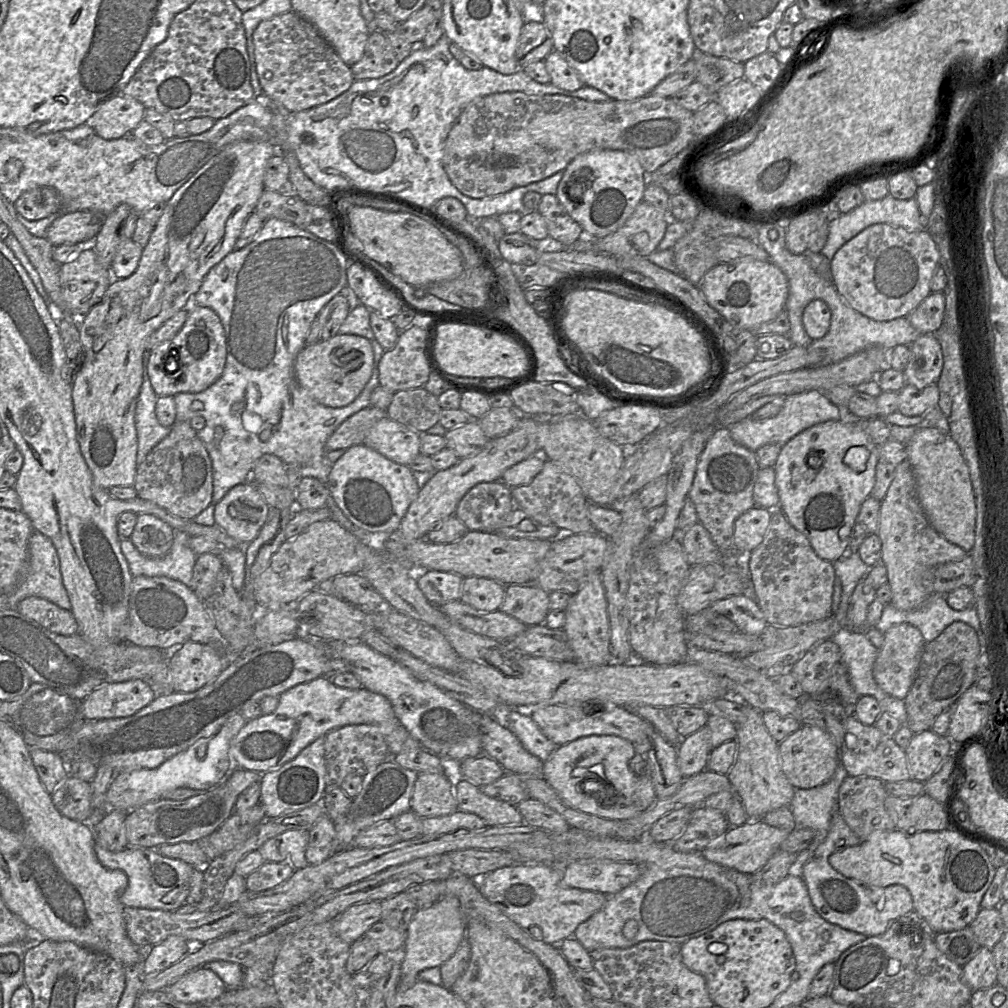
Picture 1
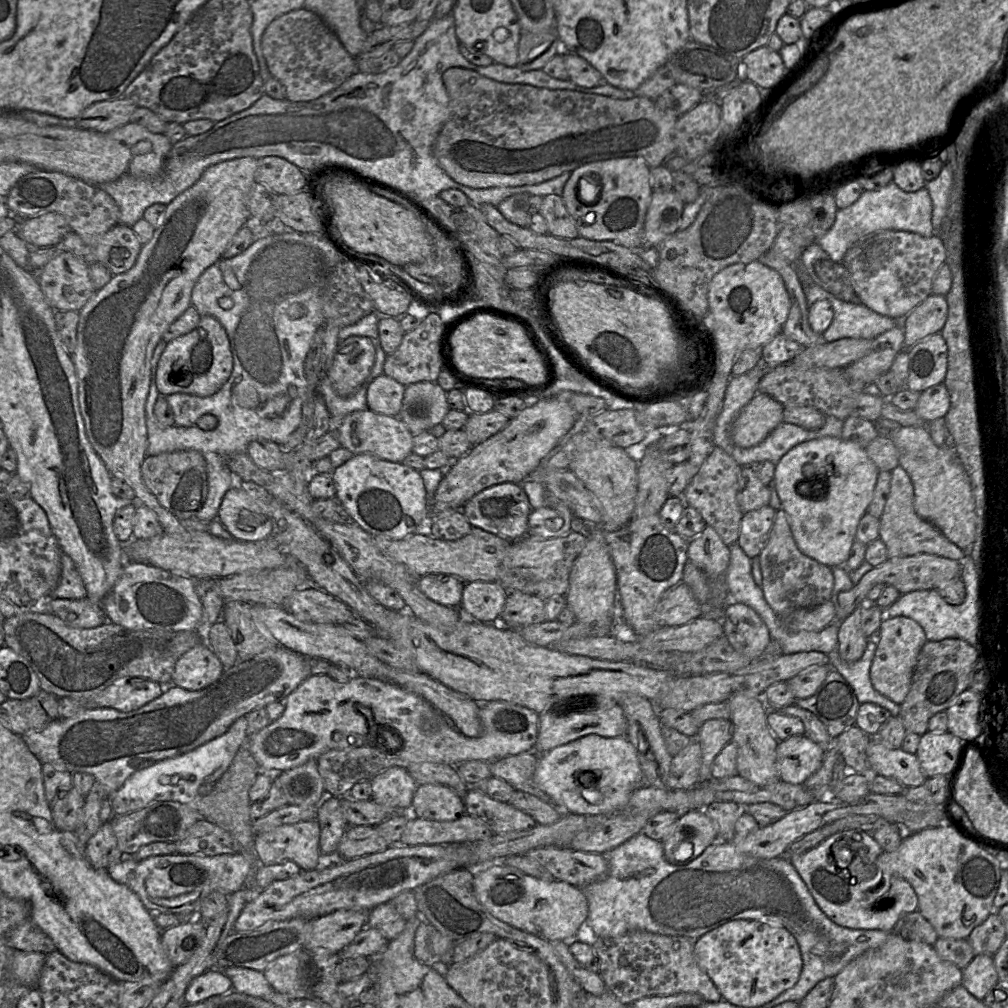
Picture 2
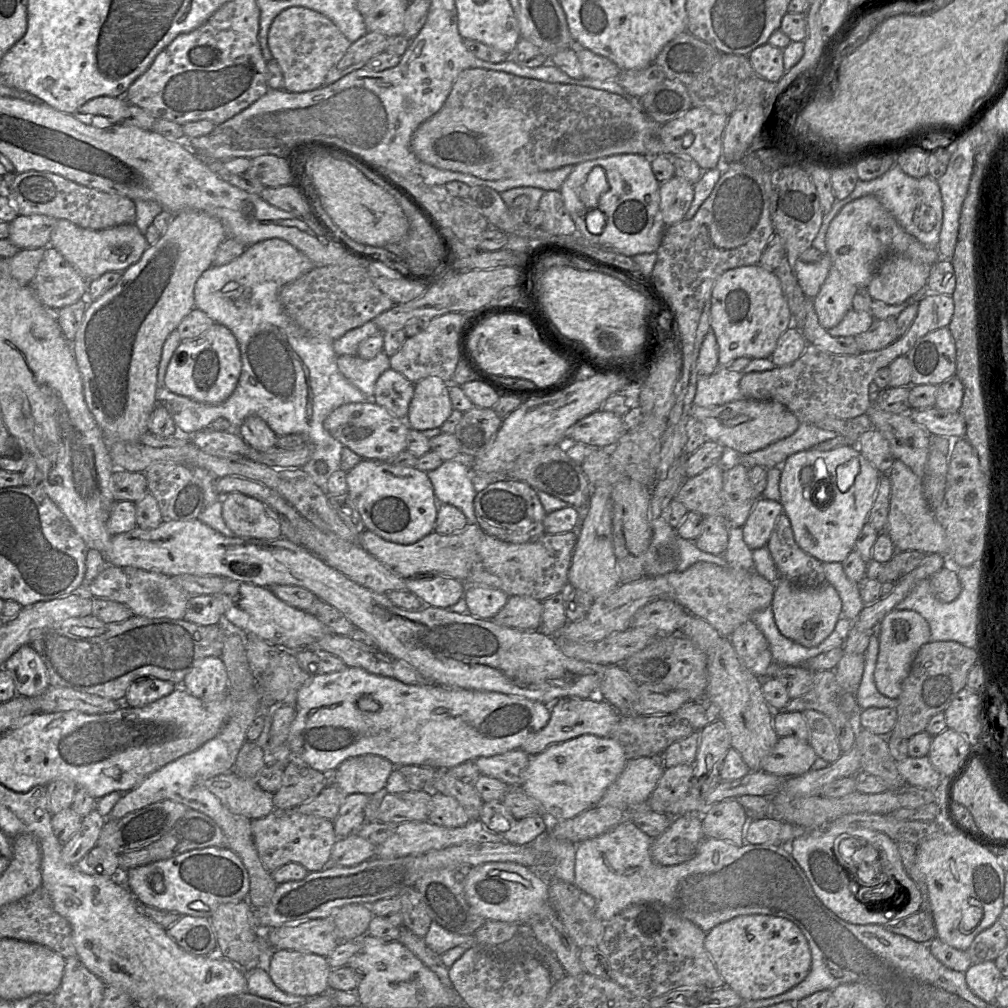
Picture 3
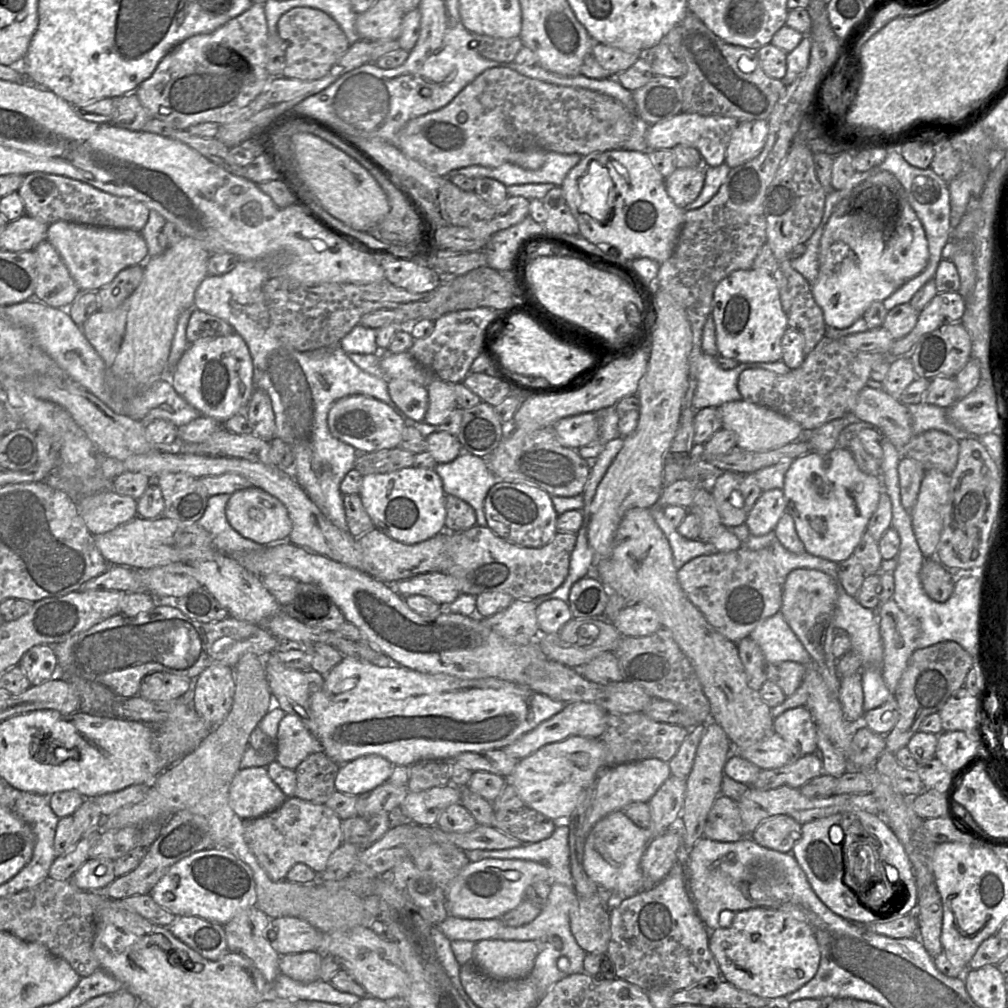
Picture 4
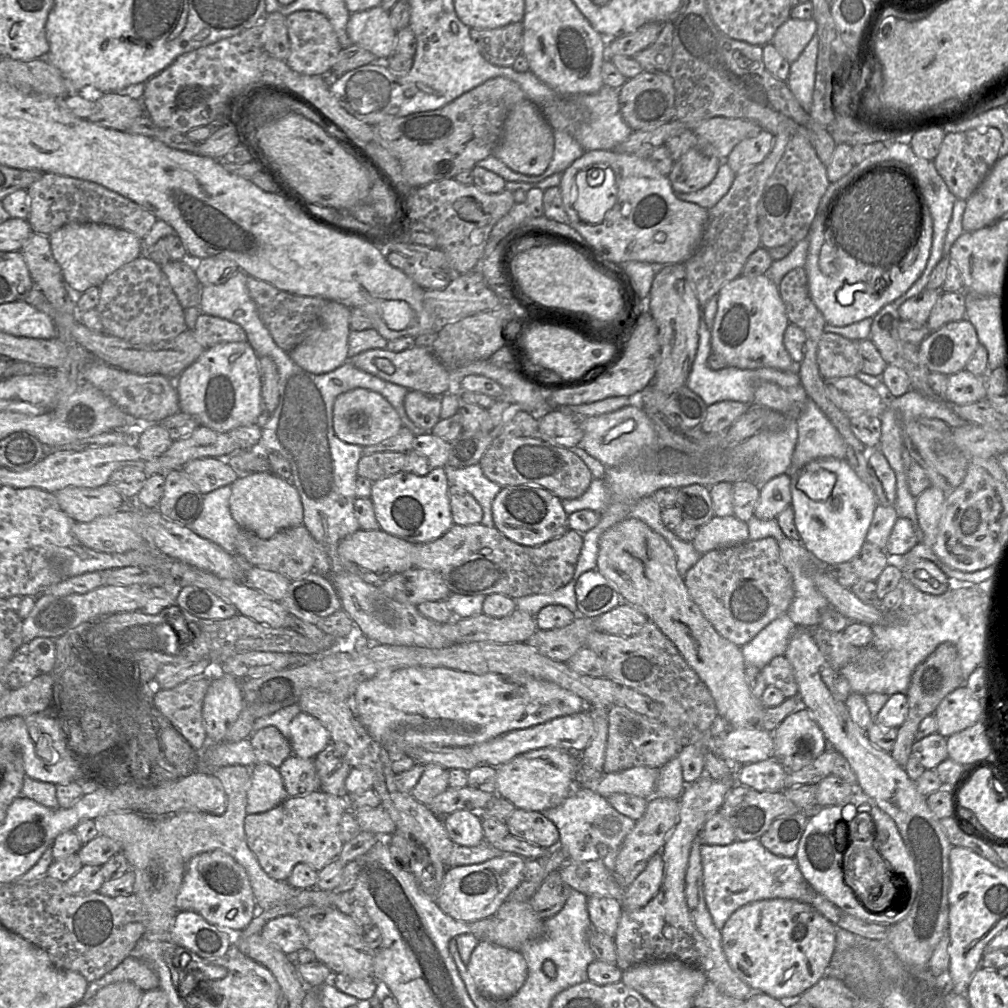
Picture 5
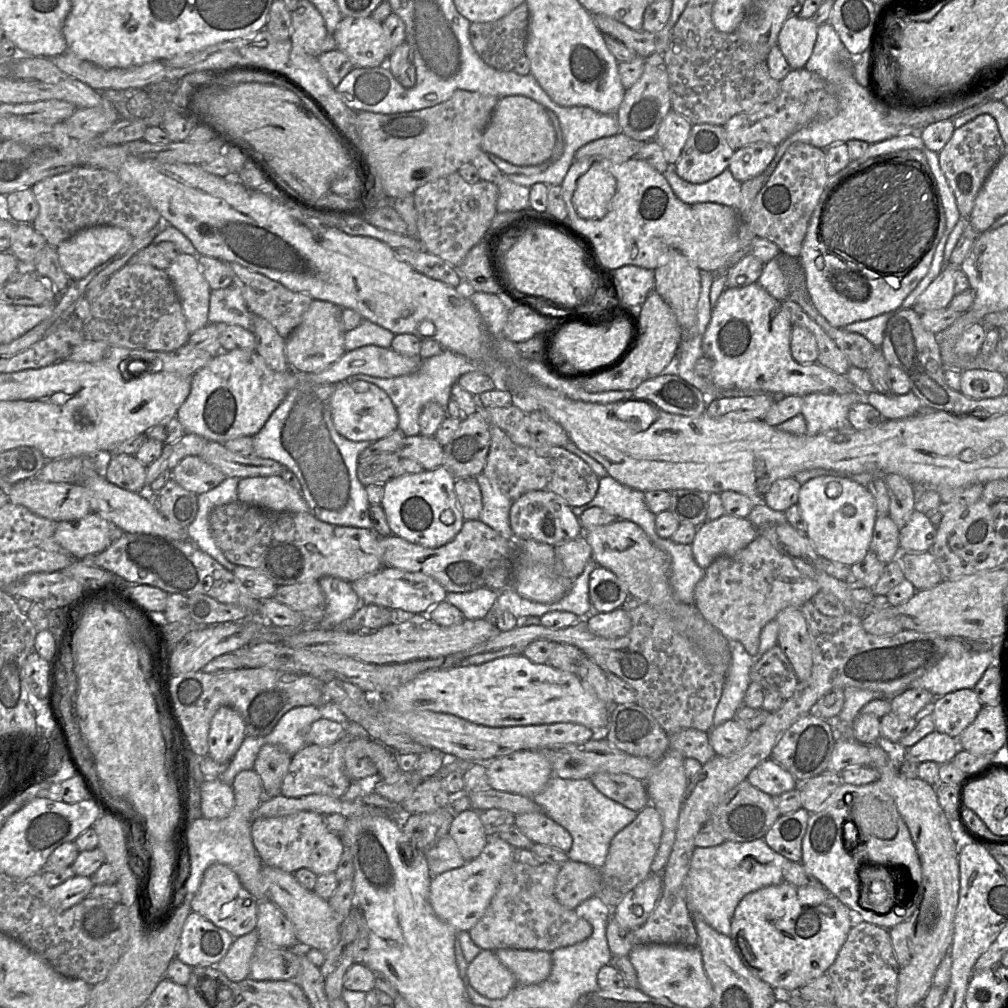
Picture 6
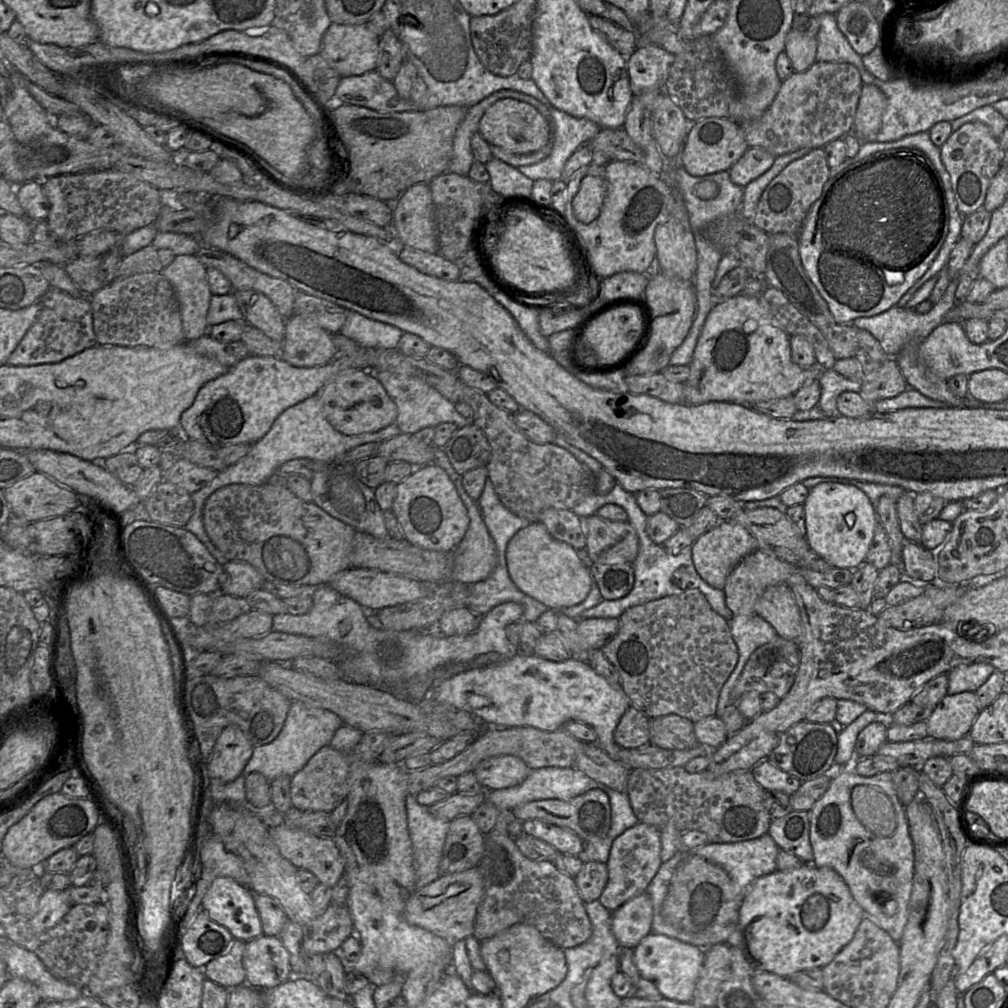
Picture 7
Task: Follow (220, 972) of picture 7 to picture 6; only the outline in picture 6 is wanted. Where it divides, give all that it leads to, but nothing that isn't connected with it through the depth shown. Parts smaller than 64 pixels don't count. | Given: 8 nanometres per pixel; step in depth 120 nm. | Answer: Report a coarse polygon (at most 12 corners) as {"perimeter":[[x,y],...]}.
{"perimeter":[[253,930],[234,938],[215,966],[229,980],[250,976],[258,944]]}

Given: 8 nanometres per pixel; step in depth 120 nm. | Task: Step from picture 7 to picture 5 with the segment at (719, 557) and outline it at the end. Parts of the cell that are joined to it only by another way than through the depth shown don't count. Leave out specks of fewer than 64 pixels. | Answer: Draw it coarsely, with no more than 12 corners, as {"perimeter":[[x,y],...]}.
{"perimeter":[[713,516],[693,541],[701,554],[749,540],[748,524]]}

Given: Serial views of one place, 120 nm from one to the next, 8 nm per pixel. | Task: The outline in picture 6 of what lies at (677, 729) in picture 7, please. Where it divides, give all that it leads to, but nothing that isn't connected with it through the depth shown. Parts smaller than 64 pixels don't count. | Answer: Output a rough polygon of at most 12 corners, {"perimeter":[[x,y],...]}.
{"perimeter":[[708,733],[669,735],[669,750],[702,765],[717,755]]}

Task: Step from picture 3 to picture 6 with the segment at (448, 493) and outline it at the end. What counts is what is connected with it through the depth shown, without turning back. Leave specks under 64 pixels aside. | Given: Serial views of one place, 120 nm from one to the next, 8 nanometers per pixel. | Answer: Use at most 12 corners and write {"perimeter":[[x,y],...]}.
{"perimeter":[[483,473],[475,476],[482,494],[478,519],[507,539],[512,500]]}

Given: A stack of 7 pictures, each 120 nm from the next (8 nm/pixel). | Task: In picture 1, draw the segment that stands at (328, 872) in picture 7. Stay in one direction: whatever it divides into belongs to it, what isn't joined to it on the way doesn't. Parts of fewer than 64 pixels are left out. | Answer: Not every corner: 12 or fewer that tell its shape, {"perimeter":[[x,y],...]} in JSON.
{"perimeter":[[287,830],[268,839],[258,851],[265,862],[300,869],[308,830]]}

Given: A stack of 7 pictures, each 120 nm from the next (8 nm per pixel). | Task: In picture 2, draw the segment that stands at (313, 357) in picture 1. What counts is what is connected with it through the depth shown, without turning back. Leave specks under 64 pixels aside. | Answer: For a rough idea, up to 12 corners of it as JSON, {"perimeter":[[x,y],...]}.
{"perimeter":[[372,338],[339,341],[326,374],[341,397],[369,376]]}

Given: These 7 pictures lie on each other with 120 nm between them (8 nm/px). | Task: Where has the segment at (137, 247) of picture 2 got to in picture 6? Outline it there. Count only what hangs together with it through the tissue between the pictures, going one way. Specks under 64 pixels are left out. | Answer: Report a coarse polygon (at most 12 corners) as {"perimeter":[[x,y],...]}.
{"perimeter":[[85,228],[56,247],[71,280],[132,241],[123,228]]}

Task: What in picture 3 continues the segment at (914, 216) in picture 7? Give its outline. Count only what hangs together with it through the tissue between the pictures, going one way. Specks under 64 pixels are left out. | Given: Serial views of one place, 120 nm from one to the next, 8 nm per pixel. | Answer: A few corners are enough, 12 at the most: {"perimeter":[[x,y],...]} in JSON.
{"perimeter":[[874,195],[845,205],[825,243],[831,268],[813,298],[838,325],[888,255],[933,265]]}

